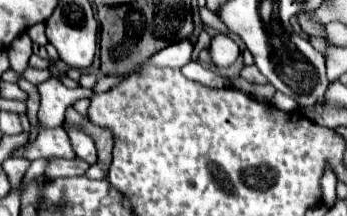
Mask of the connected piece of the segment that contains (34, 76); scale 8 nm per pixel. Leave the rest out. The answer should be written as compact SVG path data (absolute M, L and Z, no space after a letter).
M27 67L27 69L25 69L25 73L23 73L23 77L25 77L29 83L37 85L37 83L41 83L41 81L49 79L49 77L51 77L51 73L49 73L49 69L45 69L45 71L39 71L39 69Z

